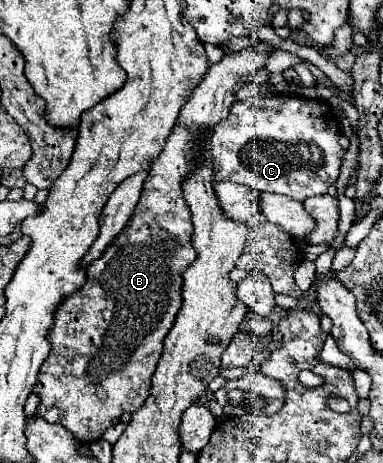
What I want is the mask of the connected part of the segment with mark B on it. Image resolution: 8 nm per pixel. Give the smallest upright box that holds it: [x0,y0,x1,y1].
[34,42,274,442]

